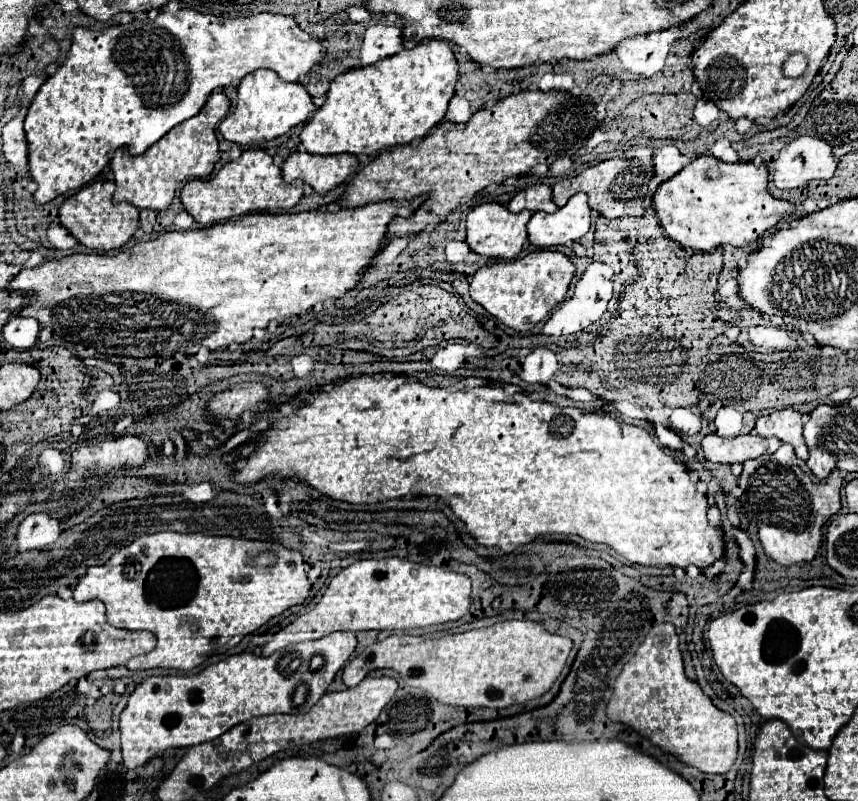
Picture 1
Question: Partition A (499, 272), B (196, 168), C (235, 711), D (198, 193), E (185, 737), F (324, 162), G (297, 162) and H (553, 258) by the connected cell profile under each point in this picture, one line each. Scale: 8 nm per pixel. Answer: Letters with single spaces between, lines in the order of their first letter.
A H
B
C E
D
F G

